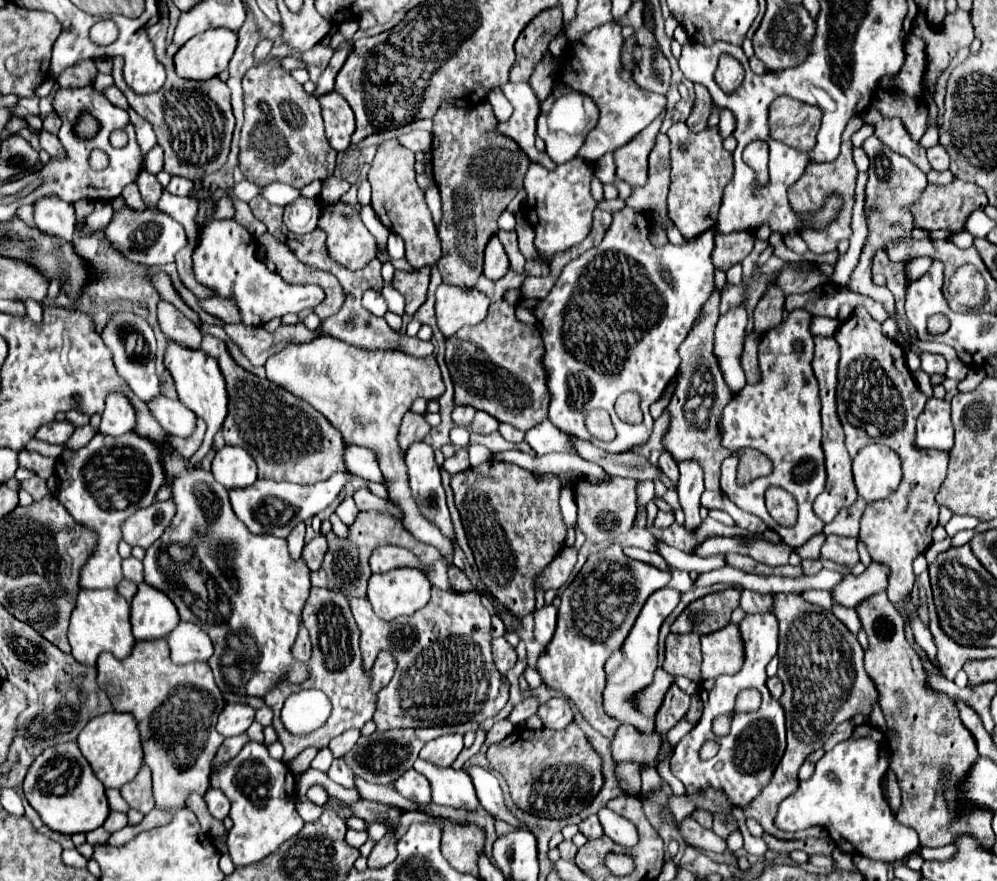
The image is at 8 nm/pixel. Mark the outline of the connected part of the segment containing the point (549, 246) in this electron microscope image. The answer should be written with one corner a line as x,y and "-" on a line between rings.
571,159
563,165
557,165
555,171
547,171
541,165
531,163
525,175
525,193
527,193
527,221
535,229
535,247
539,255
551,263
553,255
567,251
569,247
581,243
593,225
593,211
597,201
591,195
591,179
595,175
595,165
585,159

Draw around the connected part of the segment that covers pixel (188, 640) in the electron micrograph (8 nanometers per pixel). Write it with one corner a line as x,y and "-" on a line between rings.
181,621
167,637
171,647
171,661
175,665
185,665
193,661
207,661
213,655
213,643
201,627
195,623

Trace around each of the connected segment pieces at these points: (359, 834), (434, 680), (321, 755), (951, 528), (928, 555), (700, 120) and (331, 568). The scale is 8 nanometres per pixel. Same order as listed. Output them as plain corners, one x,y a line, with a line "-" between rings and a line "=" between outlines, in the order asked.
347,829
347,843
355,849
359,849
365,841
367,841
367,831
353,831
353,829
=
433,587
431,601
423,609
419,609
413,617
397,617
393,621
377,617
367,599
351,599
351,609
361,629
361,653
365,663
371,665
379,651
389,651
397,661
395,683
389,683
379,691
377,711
373,717
377,731
393,727
441,727
467,721
481,723
495,717
509,701
509,681
497,671
491,657
491,615
481,605
481,595
477,591
451,593
=
323,747
318,750
318,753
311,763
311,768
326,773
333,762
333,755
328,747
=
955,515
955,517
945,525
945,529
947,529
947,535
953,537
955,533
959,533
959,531
963,531
963,529
975,529
979,523
981,523
981,521
979,521
977,517
971,517
971,515
=
948,537
941,542
933,542
924,555
930,565
937,558
938,554
948,550
951,547
951,539
=
697,85
693,91
693,109
691,109
691,115
687,119
687,127
691,131
703,131
707,127
711,113
713,113
711,95
703,85
=
363,511
363,513
359,513
357,521
349,527
349,537
347,539
339,539
331,531
327,535
327,541
329,541
329,551
323,559
321,569
317,573
311,573
311,583
313,583
313,587
325,587
325,589
331,589
331,591
339,591
347,597
365,597
367,583
369,583
369,577
371,577
369,555
379,545
399,543
399,547
405,547
405,549
413,551
413,555
417,559
421,559
421,563
425,563
425,565
441,559
441,555
435,547
419,543
411,533
407,533
401,527
401,523
391,513
381,513
381,511

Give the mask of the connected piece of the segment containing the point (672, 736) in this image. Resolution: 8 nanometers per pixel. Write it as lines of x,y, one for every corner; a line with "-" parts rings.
681,719
674,727
667,733
667,740
671,745
676,746
678,742
687,734
693,725
690,724
686,719

